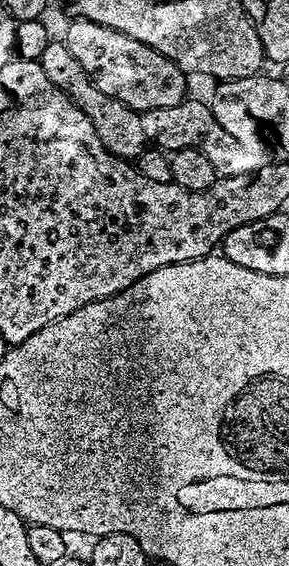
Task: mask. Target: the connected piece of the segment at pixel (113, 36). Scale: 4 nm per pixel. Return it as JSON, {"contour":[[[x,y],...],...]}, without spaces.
{"contour":[[[77,17],[66,27],[63,40],[67,51],[75,55],[83,71],[87,71],[103,95],[119,99],[119,103],[136,109],[142,115],[159,107],[175,107],[175,103],[186,100],[187,77],[181,68],[159,51],[147,47],[147,43],[139,43],[139,39],[123,35],[123,31],[115,31],[111,27],[103,27],[99,23]]]}

